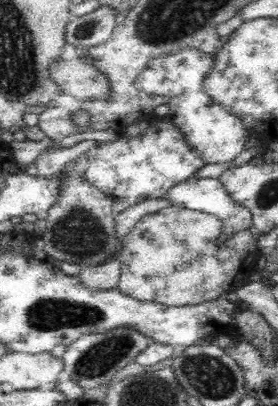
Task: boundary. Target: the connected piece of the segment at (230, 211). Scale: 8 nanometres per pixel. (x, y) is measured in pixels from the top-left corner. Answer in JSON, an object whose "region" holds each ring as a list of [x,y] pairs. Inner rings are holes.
{"region":[[[189,178],[175,186],[165,197],[171,205],[207,213],[221,220],[235,216],[235,230],[231,230],[231,234],[253,228],[253,213],[233,199],[219,178]]]}

